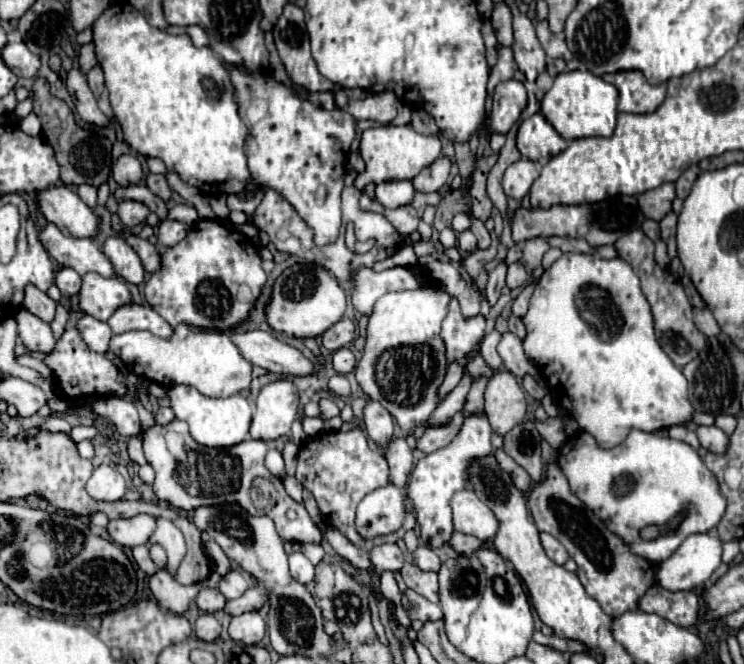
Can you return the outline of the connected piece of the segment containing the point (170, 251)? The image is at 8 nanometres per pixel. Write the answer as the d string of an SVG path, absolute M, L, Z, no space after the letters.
M197 220L177 246L159 246L159 252L163 266L147 280L145 298L171 326L187 324L215 332L233 330L249 318L267 282L253 242L215 220Z

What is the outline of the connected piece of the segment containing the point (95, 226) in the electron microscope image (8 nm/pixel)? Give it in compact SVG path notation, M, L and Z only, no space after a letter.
M53 186L39 194L39 208L65 236L95 238L99 232L99 216L89 208L73 188Z

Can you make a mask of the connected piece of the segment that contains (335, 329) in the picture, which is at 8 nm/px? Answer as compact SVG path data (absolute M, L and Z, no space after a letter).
M343 318L323 334L323 348L333 352L337 348L343 348L345 344L351 344L353 340L355 340L355 324L353 320Z

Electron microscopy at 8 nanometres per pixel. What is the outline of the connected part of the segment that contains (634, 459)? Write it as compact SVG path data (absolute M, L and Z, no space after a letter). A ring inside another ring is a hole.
M633 430L619 446L609 448L609 450L599 448L591 434L577 432L561 446L557 462L569 480L571 492L589 510L593 510L593 514L599 516L611 532L617 532L617 536L621 536L629 544L629 548L633 548L633 552L637 552L639 556L645 556L645 560L651 560L651 562L667 560L689 534L709 532L711 528L715 528L725 512L725 498L719 492L719 484L717 484L713 472L709 472L709 468L703 464L697 450L691 448L687 442L664 437L658 432ZM685 508L687 508L687 520L683 520L675 532L665 532L649 542L643 542L639 538L641 528L667 524Z

